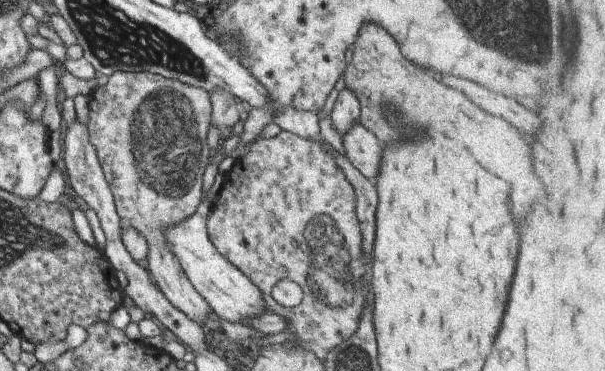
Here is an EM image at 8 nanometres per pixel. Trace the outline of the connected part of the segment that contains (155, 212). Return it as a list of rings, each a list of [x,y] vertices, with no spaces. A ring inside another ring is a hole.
[[[114,72],[107,76],[107,82],[102,86],[96,87],[89,94],[88,98],[89,122],[87,123],[87,136],[94,148],[106,183],[113,195],[113,204],[118,217],[130,225],[130,227],[134,228],[145,239],[145,242],[147,243],[148,272],[152,282],[162,292],[162,295],[165,295],[167,300],[173,306],[176,306],[176,309],[179,309],[184,313],[184,315],[187,315],[191,320],[202,324],[206,319],[206,314],[210,311],[209,305],[200,297],[200,294],[192,285],[190,285],[188,278],[182,271],[178,258],[169,250],[165,238],[165,228],[167,226],[176,226],[178,222],[184,221],[187,217],[190,217],[201,202],[201,177],[204,167],[210,160],[211,155],[205,142],[205,135],[208,131],[209,117],[211,114],[209,93],[202,88],[197,88],[178,80],[169,80],[168,78],[150,72]]]

